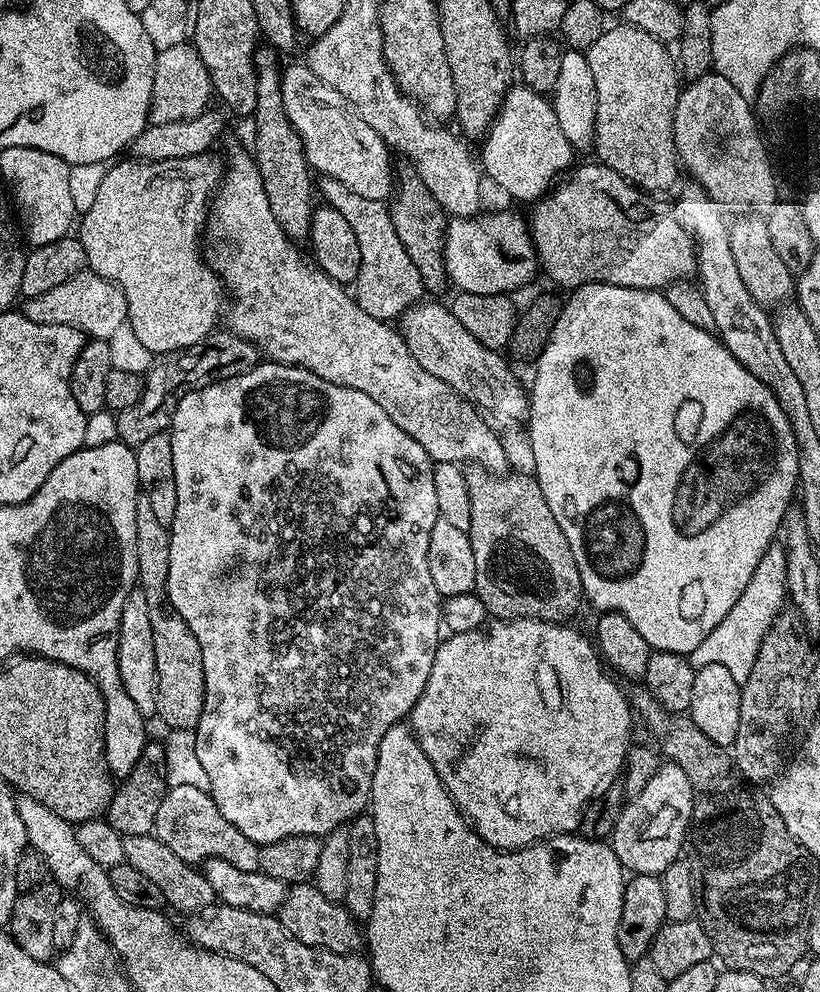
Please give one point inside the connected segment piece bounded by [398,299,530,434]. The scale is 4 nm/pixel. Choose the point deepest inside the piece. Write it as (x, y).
(441, 345)

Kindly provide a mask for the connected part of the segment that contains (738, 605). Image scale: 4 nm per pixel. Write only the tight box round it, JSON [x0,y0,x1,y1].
[690,542,788,684]

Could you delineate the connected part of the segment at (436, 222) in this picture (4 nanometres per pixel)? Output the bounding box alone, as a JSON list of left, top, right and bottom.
[388,162,449,293]

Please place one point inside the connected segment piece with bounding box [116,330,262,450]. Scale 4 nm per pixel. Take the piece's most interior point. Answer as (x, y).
(221, 355)

